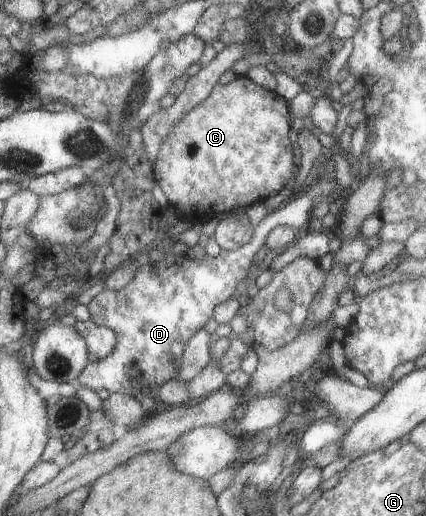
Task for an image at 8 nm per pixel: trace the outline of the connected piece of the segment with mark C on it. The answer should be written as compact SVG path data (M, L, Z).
M242 75L234 77L228 84L216 83L210 94L172 126L166 134L158 157L151 170L154 184L160 187L167 199L167 206L178 220L190 224L213 223L215 214L233 213L258 202L281 189L290 176L294 165L294 154L288 129L290 114L287 101L274 90L254 84Z

